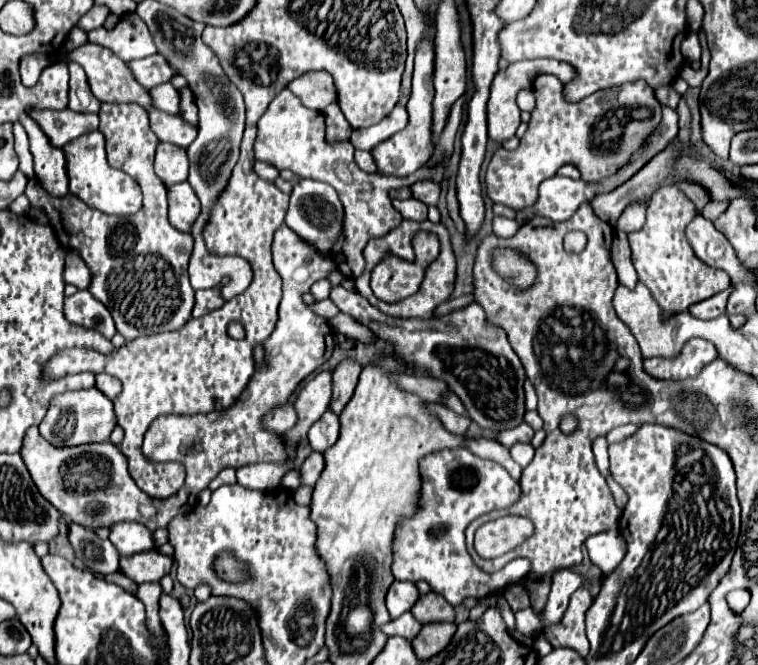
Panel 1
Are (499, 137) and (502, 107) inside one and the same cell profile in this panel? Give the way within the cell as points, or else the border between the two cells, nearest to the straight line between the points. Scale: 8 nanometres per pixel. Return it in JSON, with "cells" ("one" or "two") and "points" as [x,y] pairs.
{"cells":"one","points":[[498,122]]}

